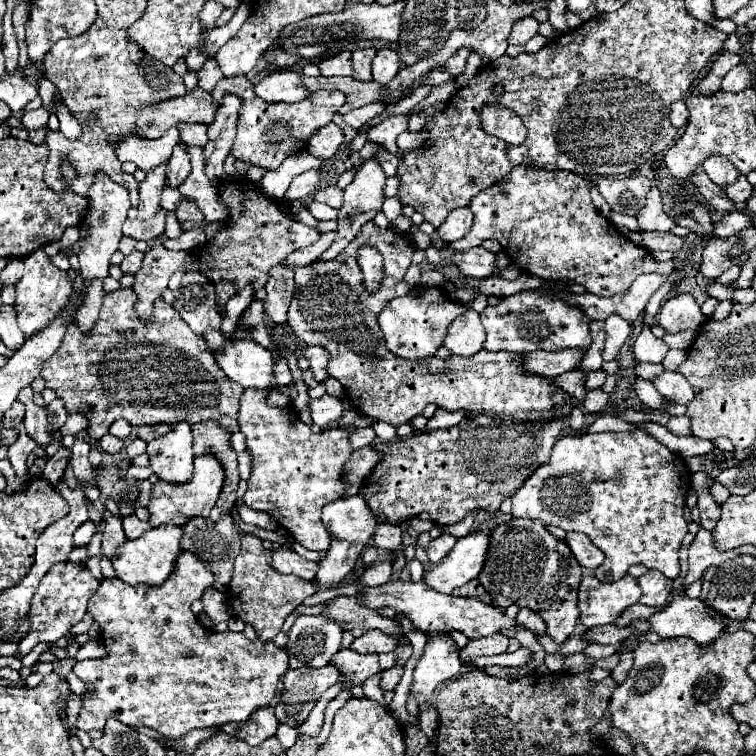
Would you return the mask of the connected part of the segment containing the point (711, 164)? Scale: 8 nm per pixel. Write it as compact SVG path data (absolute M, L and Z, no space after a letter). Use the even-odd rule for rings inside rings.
M711 155L703 161L703 169L709 175L709 179L715 185L729 185L737 179L737 169L729 159L723 159L721 155Z

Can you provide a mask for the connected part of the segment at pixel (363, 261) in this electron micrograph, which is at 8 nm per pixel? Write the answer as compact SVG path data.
M369 245L359 247L357 263L363 271L367 291L377 290L378 284L384 277L383 259L379 251L375 251L375 247L369 247Z

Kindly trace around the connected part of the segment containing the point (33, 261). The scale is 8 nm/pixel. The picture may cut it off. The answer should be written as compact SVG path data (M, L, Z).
M43 249L33 251L27 259L23 259L23 263L25 263L25 271L23 271L25 277L19 279L19 283L15 283L17 296L14 306L19 327L28 338L46 327L57 316L71 296L73 287L71 287L69 273L51 265Z

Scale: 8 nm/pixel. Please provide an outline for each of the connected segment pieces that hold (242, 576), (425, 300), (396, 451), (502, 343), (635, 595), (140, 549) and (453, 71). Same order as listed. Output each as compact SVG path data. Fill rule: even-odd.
M243 533L241 535L241 553L235 557L235 569L233 569L233 579L227 589L227 601L229 607L233 609L233 615L241 619L243 623L251 625L257 631L257 637L263 641L273 641L275 635L281 631L283 621L287 615L303 603L305 597L315 593L315 587L295 575L283 575L275 571L267 561L271 557L271 551L265 551L261 547L261 539Z
M419 285L411 293L391 299L387 303L387 307L383 307L383 311L379 313L377 321L383 331L387 349L393 355L409 359L409 361L411 359L429 359L429 357L435 357L437 349L443 345L443 339L445 339L445 333L447 333L447 327L451 325L451 321L455 317L463 315L465 311L467 311L467 307L463 303L451 301L443 289Z
M557 411L549 419L523 421L513 417L469 417L463 427L439 429L431 433L413 433L403 439L393 439L387 443L371 443L371 449L383 453L383 459L373 467L371 475L359 487L359 495L367 501L375 517L383 517L391 525L401 525L421 513L429 513L431 521L437 525L453 525L465 519L467 513L485 511L495 513L505 497L511 497L523 483L527 475L541 467L551 457L551 447L557 443L563 431L563 413Z
M543 287L545 293L515 293L503 297L499 305L487 307L481 313L483 327L487 331L485 349L487 351L509 351L509 353L529 353L529 351L563 351L581 349L587 351L591 345L589 319L585 311L567 303L557 295L557 289Z
M585 575L579 585L581 623L591 629L613 625L615 619L631 605L639 603L641 591L637 579L625 575L615 583L601 583L595 575Z
M159 525L155 529L149 529L135 541L125 541L119 551L115 551L111 563L115 569L115 577L121 579L127 585L139 585L139 583L149 583L149 585L161 585L173 571L175 559L181 553L179 539L181 539L181 529L177 525Z
M461 49L457 51L451 59L447 59L447 63L443 65L443 71L447 71L451 77L459 77L465 71L465 59L469 57L469 49Z

